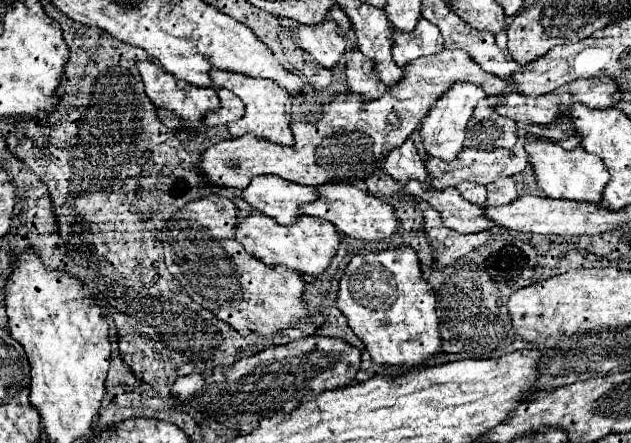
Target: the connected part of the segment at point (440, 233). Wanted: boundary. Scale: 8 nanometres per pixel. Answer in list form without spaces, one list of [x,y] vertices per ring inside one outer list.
[[[433,218],[425,222],[425,234],[429,236],[429,246],[433,250],[433,262],[439,268],[445,268],[453,264],[459,256],[465,256],[467,252],[487,244],[491,232],[477,232],[477,234],[459,234],[451,228],[447,228],[439,218]]]

